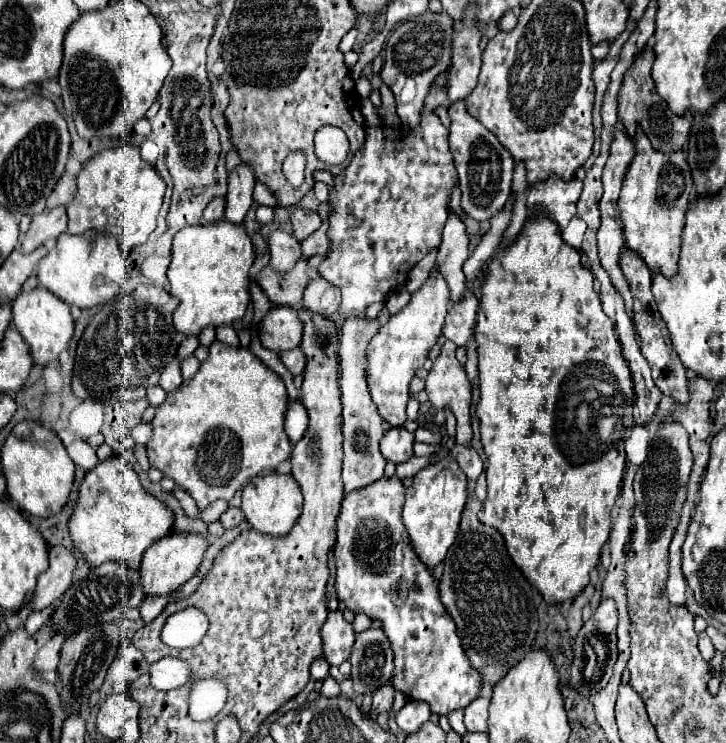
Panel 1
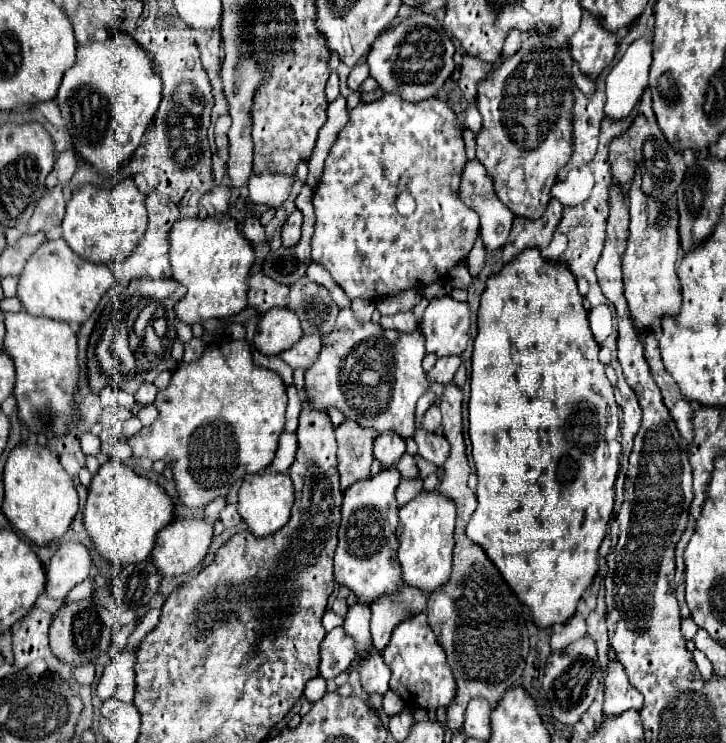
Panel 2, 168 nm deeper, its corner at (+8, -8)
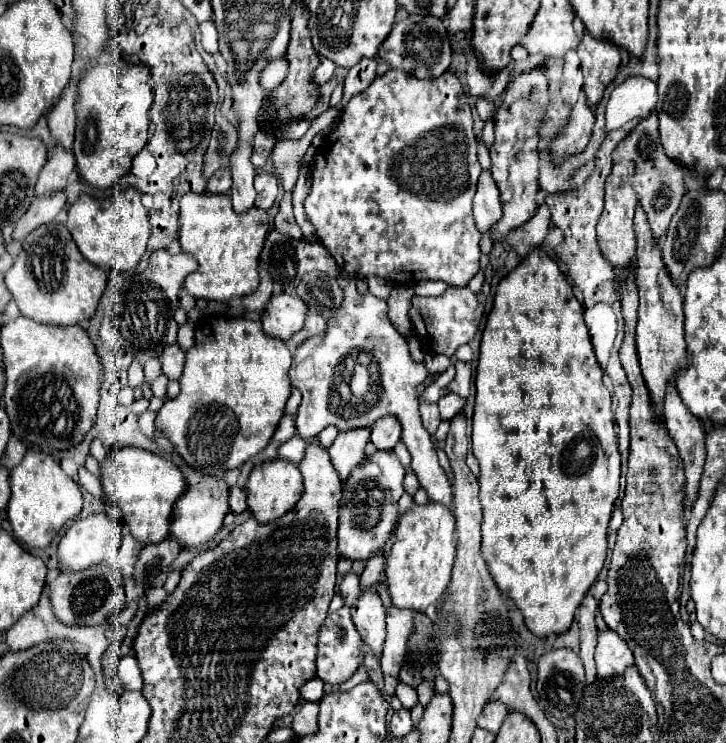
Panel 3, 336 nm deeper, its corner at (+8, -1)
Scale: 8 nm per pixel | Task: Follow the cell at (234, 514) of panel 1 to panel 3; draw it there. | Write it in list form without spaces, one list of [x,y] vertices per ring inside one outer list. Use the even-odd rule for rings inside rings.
[[[234,485],[230,489],[230,511],[234,515],[240,515],[246,509],[248,509],[248,505],[246,505],[246,491],[240,485]]]

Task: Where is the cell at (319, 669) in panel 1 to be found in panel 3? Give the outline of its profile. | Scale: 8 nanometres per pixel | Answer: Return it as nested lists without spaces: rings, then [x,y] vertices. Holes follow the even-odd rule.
[[[314,677],[314,679],[310,679],[310,681],[306,681],[306,683],[302,685],[300,697],[302,697],[304,701],[320,701],[322,695],[324,695],[322,689],[324,689],[324,683],[322,683],[318,677]]]

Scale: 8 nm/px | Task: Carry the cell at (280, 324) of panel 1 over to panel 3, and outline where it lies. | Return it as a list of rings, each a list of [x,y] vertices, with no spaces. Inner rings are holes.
[[[288,293],[274,295],[262,313],[264,333],[268,337],[286,341],[296,331],[302,329],[302,325],[306,321],[306,313],[308,313],[308,307],[304,305],[304,301],[300,297],[288,295]]]

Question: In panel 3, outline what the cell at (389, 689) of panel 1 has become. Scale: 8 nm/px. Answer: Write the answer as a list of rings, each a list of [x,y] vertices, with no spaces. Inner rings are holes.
[[[362,591],[362,595],[352,605],[352,621],[362,635],[362,641],[374,651],[380,651],[386,637],[386,615],[382,599],[376,591]]]

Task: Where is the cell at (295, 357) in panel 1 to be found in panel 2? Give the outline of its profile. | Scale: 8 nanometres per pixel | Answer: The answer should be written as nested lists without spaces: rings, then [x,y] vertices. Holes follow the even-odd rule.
[[[302,336],[294,348],[286,350],[280,354],[280,358],[292,368],[300,368],[300,370],[308,370],[316,360],[318,360],[318,354],[322,350],[322,338],[320,336]]]

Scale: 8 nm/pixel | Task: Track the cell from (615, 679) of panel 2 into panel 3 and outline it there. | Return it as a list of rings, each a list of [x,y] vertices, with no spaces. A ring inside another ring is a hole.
[[[598,629],[598,643],[596,643],[596,669],[598,677],[612,677],[624,673],[628,665],[634,663],[632,651],[626,645],[626,641],[614,633],[612,629]]]

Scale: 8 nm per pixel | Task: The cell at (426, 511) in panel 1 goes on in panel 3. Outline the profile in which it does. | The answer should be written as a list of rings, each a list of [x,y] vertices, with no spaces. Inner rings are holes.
[[[428,503],[414,505],[402,513],[396,529],[396,539],[386,559],[386,577],[390,583],[392,603],[398,609],[412,609],[424,613],[430,605],[436,605],[452,579],[452,565],[456,557],[454,539],[454,515],[444,505]]]

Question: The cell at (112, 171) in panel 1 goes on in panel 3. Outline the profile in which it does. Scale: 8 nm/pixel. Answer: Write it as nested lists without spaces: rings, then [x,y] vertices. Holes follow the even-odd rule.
[[[125,189],[112,198],[94,199],[82,195],[70,209],[66,227],[72,233],[80,253],[92,263],[106,271],[122,273],[130,271],[138,265],[146,251],[146,243],[152,233],[152,225],[148,221],[148,211],[142,207],[140,193],[136,189]]]

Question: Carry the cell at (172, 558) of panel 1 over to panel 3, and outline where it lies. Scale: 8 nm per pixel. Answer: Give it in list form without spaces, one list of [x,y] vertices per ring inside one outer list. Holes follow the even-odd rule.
[[[206,477],[200,483],[190,485],[174,505],[170,535],[176,537],[178,541],[182,541],[184,547],[202,545],[202,543],[210,541],[214,537],[214,533],[220,529],[226,513],[230,511],[228,509],[228,495],[230,495],[230,487],[220,477]]]

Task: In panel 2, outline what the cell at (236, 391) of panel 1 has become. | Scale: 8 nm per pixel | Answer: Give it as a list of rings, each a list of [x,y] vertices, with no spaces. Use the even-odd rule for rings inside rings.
[[[222,340],[210,344],[200,360],[190,364],[182,362],[172,374],[170,386],[158,392],[154,406],[158,408],[156,422],[128,440],[132,454],[136,458],[172,464],[182,504],[194,512],[202,512],[212,500],[226,496],[236,480],[242,480],[246,474],[258,474],[270,466],[278,448],[278,436],[284,430],[286,392],[276,372],[252,364],[246,340]]]

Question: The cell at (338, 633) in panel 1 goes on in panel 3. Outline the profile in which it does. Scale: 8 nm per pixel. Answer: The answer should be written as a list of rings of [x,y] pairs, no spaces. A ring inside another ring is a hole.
[[[344,605],[342,609],[328,613],[326,621],[320,627],[318,635],[318,655],[316,655],[316,667],[318,667],[318,677],[324,683],[344,683],[348,681],[354,671],[362,665],[364,659],[364,643],[360,639],[360,633],[356,631],[352,617],[350,617],[350,607]]]

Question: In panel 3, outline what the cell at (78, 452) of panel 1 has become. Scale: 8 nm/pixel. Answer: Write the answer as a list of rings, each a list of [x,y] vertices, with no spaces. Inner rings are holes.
[[[80,469],[78,471],[78,475],[80,475],[80,485],[90,493],[90,495],[94,495],[96,499],[100,499],[100,487],[102,487],[102,481],[98,479],[98,477],[94,477],[88,469]]]

